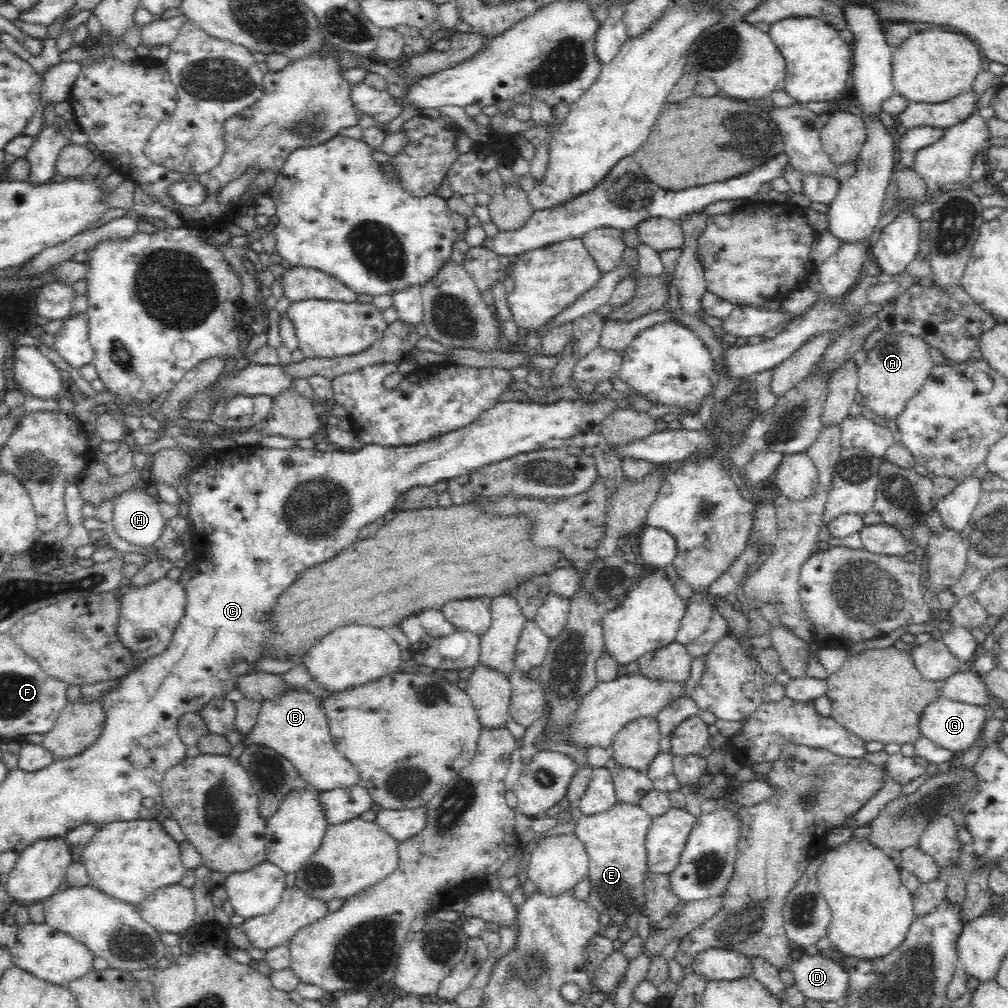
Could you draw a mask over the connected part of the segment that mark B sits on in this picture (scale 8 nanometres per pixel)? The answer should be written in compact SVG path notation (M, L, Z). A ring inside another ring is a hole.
M288 687L284 694L260 701L256 724L250 734L243 738L243 744L264 744L284 755L294 763L308 785L323 791L358 785L360 771L355 764L338 752L330 734L330 725L324 711L323 697L314 696L308 690Z

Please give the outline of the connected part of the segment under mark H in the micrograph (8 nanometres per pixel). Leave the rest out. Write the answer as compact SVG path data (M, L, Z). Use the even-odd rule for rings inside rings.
M141 485L120 492L111 501L114 532L133 545L153 546L167 522L158 503Z

